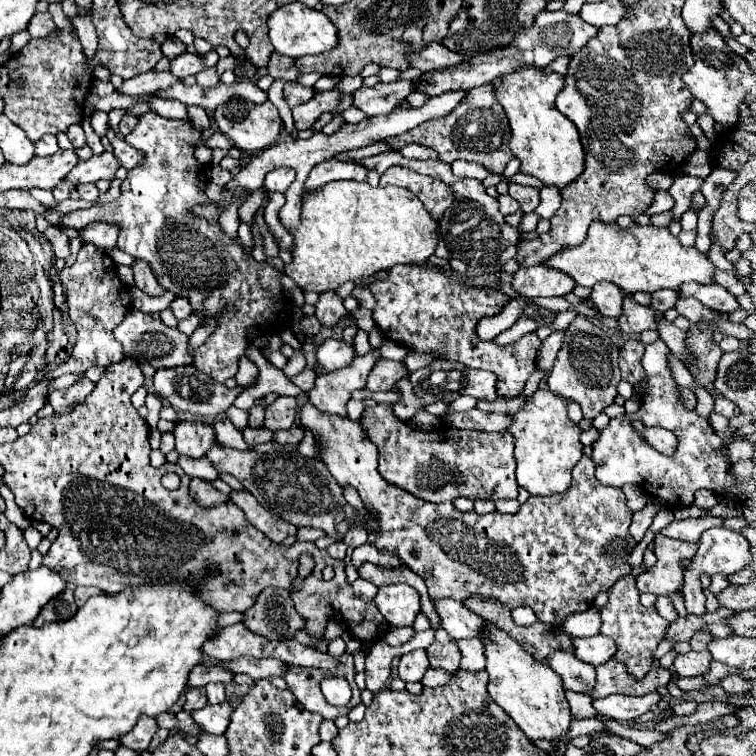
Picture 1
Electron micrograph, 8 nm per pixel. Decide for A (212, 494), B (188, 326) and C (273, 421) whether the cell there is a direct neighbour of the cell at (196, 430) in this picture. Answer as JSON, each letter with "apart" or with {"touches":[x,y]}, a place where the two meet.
{"A":"apart","B":"apart","C":"apart"}

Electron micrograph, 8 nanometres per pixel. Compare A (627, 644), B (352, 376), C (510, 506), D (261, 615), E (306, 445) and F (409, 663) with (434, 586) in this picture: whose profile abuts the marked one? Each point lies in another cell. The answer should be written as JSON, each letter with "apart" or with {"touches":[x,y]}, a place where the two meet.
{"A":{"touches":[617,580]},"B":{"touches":[322,411]},"C":{"touches":[509,513]},"D":"apart","E":{"touches":[311,433]},"F":"apart"}

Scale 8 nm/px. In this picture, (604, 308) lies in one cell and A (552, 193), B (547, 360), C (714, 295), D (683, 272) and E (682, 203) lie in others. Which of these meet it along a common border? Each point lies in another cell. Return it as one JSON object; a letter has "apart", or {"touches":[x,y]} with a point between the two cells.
{"A":"apart","B":"apart","C":"apart","D":{"touches":[610,282]},"E":"apart"}

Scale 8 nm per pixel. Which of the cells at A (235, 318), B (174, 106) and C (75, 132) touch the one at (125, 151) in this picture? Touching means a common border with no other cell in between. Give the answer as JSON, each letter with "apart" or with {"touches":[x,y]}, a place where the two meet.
{"A":{"touches":[135,149]},"B":"apart","C":"apart"}

